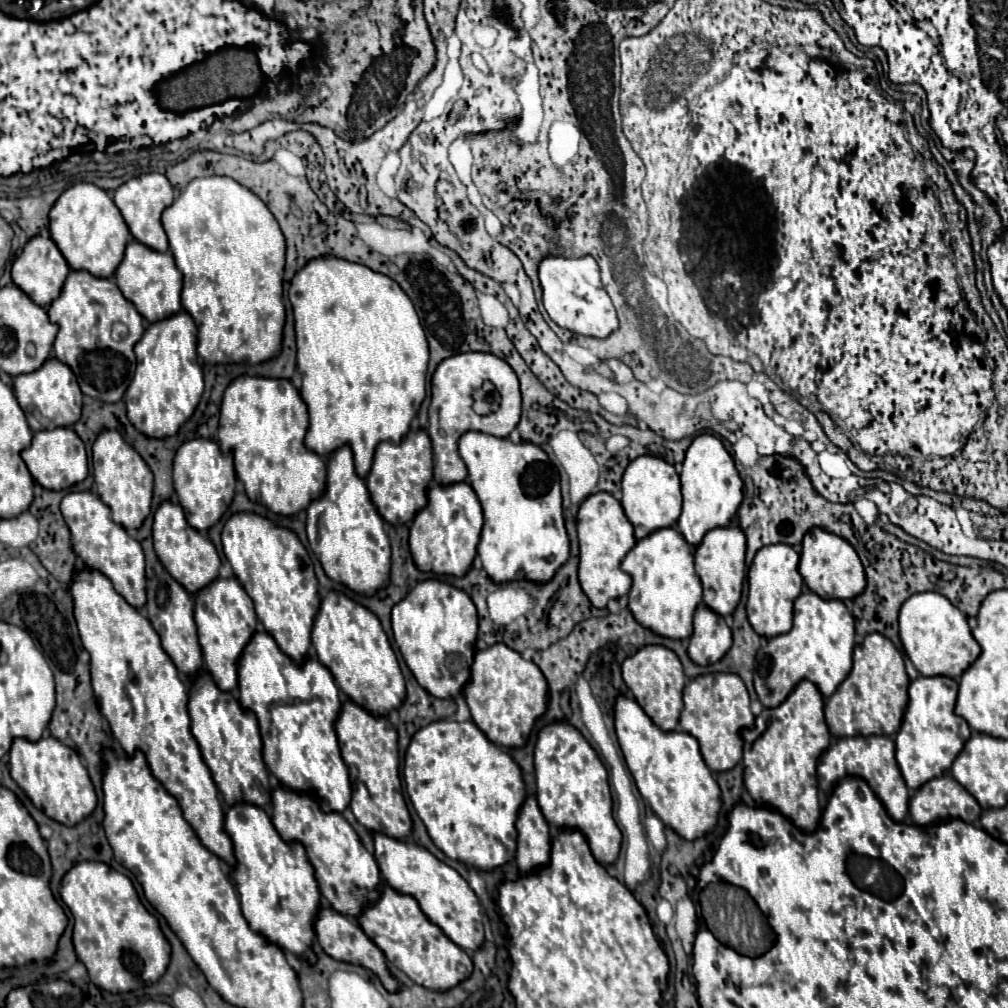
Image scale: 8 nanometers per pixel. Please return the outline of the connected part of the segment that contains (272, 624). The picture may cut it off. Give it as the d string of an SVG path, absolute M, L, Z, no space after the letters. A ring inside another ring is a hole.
M240 512L224 524L222 544L236 580L254 602L264 630L276 640L286 656L296 664L302 664L310 652L310 632L320 610L318 580L302 542L294 532L278 528L258 514Z

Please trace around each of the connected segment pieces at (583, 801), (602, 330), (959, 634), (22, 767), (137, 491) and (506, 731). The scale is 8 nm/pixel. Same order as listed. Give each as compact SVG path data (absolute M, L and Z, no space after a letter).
M562 722L542 728L534 750L534 766L538 786L536 800L544 818L556 828L574 828L582 832L594 858L604 866L614 864L620 852L622 832L612 816L608 770L586 738L576 728L570 728L570 724Z
M592 256L586 258L546 258L540 264L540 284L548 316L560 326L580 336L608 338L618 330L616 310L600 282L600 268Z
M918 592L902 604L900 640L922 676L958 678L978 658L978 652L982 652L970 632L966 616L938 592Z
M52 736L38 742L16 738L10 748L10 776L36 808L60 824L78 824L96 808L98 798L78 752Z
M102 430L92 446L92 464L98 496L110 508L112 520L126 530L138 530L152 506L152 472L146 462L118 432Z
M494 644L476 652L472 680L464 688L464 696L472 712L472 720L488 736L488 740L502 748L520 748L526 744L534 722L546 712L548 684L534 662L524 660L506 644Z

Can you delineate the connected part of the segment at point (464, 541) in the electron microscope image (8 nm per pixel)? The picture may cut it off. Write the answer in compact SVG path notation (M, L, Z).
M468 482L448 486L434 484L428 490L428 506L416 514L410 526L410 552L414 564L422 572L464 576L476 556L482 532L482 506Z

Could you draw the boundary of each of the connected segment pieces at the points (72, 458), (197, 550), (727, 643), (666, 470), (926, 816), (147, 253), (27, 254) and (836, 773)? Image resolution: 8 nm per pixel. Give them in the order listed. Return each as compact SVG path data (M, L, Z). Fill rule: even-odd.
M54 428L54 430L36 432L30 448L26 448L22 452L22 458L24 458L32 478L42 488L66 490L66 488L72 488L74 484L82 482L88 476L86 448L84 448L84 442L78 438L78 434L72 428Z
M162 502L158 512L154 514L152 532L154 532L156 556L160 558L162 566L168 570L168 574L178 584L182 584L188 594L194 596L194 592L198 592L198 588L202 588L202 584L210 584L210 580L214 580L214 576L218 576L220 558L216 554L214 544L206 538L206 534L188 526L182 506L174 506L172 502Z
M700 604L694 614L694 634L688 640L688 656L698 666L718 662L732 646L732 632L724 618Z
M640 456L636 458L624 472L622 478L622 508L626 518L634 528L636 540L646 538L650 532L658 528L672 528L680 516L682 494L680 494L680 478L672 464L656 456Z
M940 776L916 790L910 800L910 816L914 824L938 824L938 820L978 820L982 808L952 776Z
M134 240L126 246L124 260L120 262L114 278L122 296L126 296L126 300L130 300L138 308L140 316L150 324L154 320L162 320L162 316L174 316L174 312L182 310L182 272L178 272L170 252L156 252Z
M34 236L32 240L28 240L28 244L24 246L24 252L12 264L14 284L18 288L22 288L22 292L26 292L42 308L46 308L60 296L60 290L62 290L62 284L64 284L68 272L70 272L68 262L60 254L58 246L46 236Z
M854 736L854 738L838 738L834 744L824 752L820 764L818 764L818 786L826 796L832 794L838 780L846 776L858 776L864 778L872 792L886 804L886 812L890 812L892 820L902 822L908 814L908 788L900 774L900 768L894 758L894 740L890 736Z

